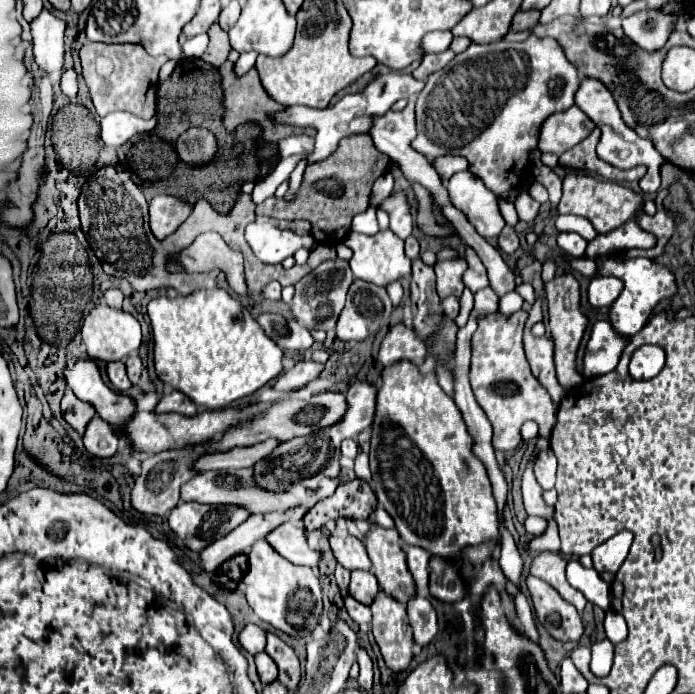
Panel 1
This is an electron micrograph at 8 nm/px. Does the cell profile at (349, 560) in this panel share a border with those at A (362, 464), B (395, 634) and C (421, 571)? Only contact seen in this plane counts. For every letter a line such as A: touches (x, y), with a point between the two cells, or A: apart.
A: apart
B: apart
C: apart

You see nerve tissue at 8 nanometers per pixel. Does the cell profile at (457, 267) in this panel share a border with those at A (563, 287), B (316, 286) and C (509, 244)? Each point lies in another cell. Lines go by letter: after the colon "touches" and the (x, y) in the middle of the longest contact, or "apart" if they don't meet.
A: apart
B: apart
C: apart

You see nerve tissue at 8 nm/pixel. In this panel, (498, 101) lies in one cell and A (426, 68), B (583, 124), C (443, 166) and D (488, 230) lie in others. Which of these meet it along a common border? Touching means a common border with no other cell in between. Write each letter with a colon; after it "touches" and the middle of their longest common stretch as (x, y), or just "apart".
A: touches (441, 67)
B: touches (546, 119)
C: touches (454, 155)
D: touches (483, 182)

